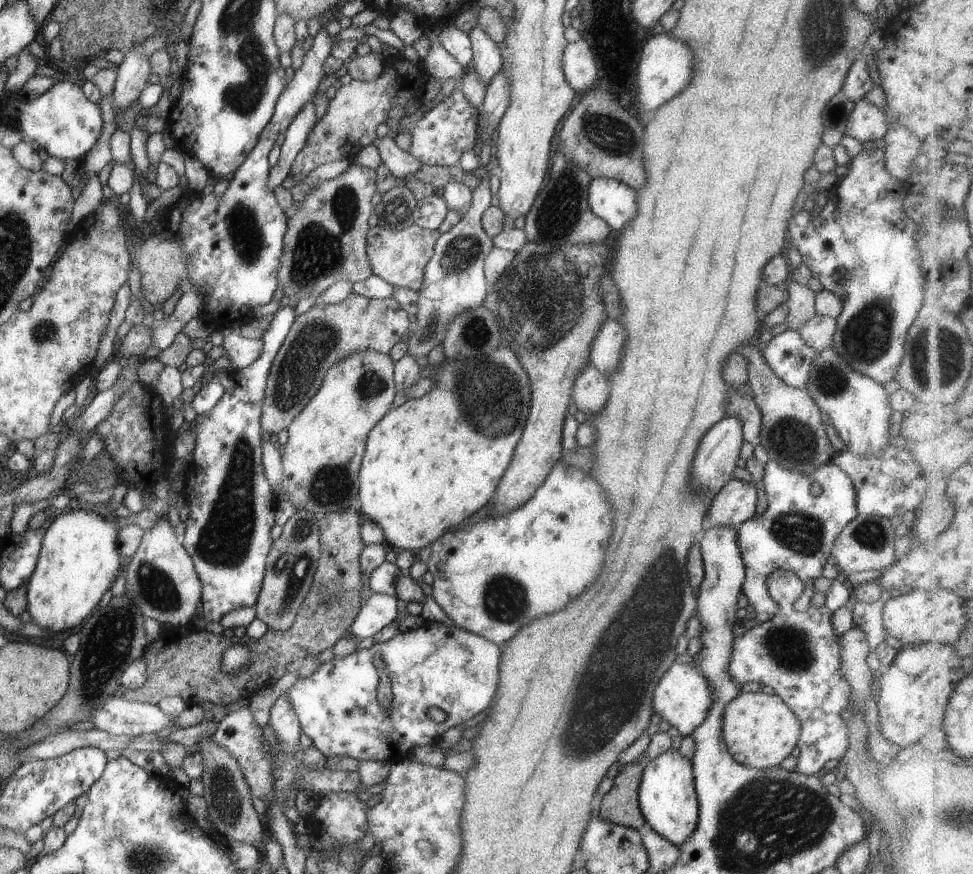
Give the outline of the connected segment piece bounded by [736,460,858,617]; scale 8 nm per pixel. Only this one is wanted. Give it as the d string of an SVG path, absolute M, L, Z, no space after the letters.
M768 460L764 464L761 483L763 483L763 491L767 496L767 509L755 520L751 518L737 527L736 544L744 565L744 582L741 593L747 599L748 604L753 607L755 613L764 612L773 617L780 607L769 597L765 580L771 572L778 569L785 570L795 574L804 585L803 592L791 607L792 610L803 611L808 608L814 592L811 584L821 575L824 563L831 560L830 549L833 547L837 534L858 514L852 479L830 461L816 467L811 473L801 473Z

